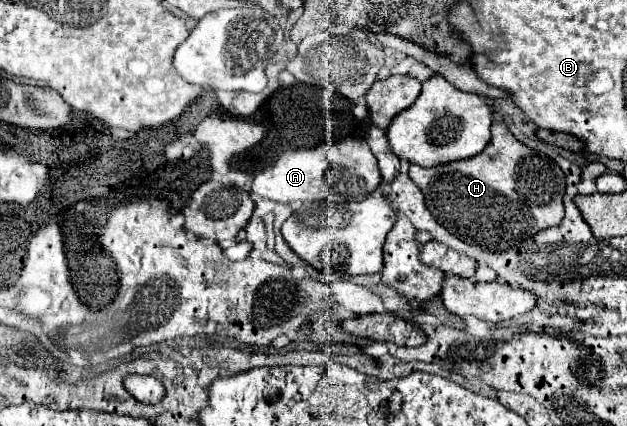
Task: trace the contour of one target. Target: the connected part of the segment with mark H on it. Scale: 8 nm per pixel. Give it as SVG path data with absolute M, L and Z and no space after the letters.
M497 121L491 127L491 141L487 149L483 149L479 155L461 159L461 161L451 161L445 165L437 167L419 167L413 165L409 167L409 177L413 183L423 191L425 203L433 217L445 227L451 229L453 235L461 237L463 241L471 245L479 245L485 249L509 249L521 243L523 239L535 235L541 229L555 227L563 219L563 195L565 195L565 173L561 167L549 159L543 153L533 151L531 147L523 145L513 137L505 121Z

